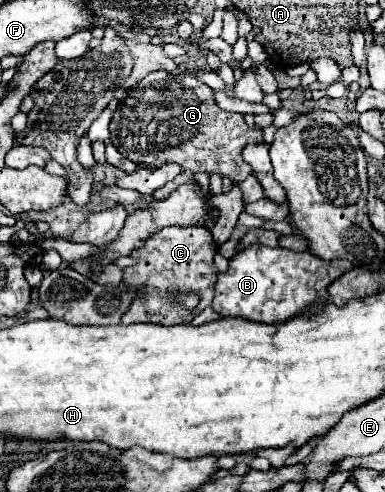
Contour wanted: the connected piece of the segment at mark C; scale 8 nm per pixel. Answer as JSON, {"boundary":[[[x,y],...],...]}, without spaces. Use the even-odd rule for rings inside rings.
{"boundary":[[[164,227],[148,237],[144,245],[132,251],[130,257],[136,259],[136,265],[124,269],[124,283],[136,287],[136,299],[122,317],[124,325],[132,323],[158,323],[158,325],[180,325],[190,323],[200,311],[204,311],[214,299],[214,255],[218,247],[212,239],[212,233],[206,227]],[[196,293],[200,303],[196,309],[184,309],[178,303],[180,295]]]}

